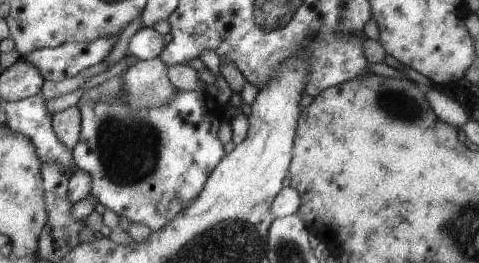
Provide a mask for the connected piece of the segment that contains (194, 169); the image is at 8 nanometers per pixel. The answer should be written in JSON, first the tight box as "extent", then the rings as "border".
{"extent":[74,75,227,231],"border":[[[122,75],[110,78],[89,89],[83,95],[81,102],[78,104],[79,108],[82,110],[82,115],[84,118],[82,124],[83,130],[81,140],[76,146],[74,153],[79,168],[90,172],[93,175],[94,189],[92,194],[95,195],[98,202],[101,202],[101,204],[106,206],[106,208],[113,210],[117,216],[121,216],[121,218],[128,218],[133,223],[148,226],[152,231],[156,231],[165,227],[167,223],[170,223],[171,220],[175,219],[183,211],[187,211],[187,208],[193,204],[193,201],[201,194],[203,187],[206,186],[206,180],[210,178],[211,172],[213,172],[214,168],[218,166],[223,158],[225,158],[225,154],[227,154],[227,152],[225,152],[225,148],[223,148],[223,144],[219,142],[219,136],[217,136],[219,126],[221,126],[221,118],[223,118],[224,115],[224,108],[217,103],[215,98],[209,96],[208,93],[178,90],[176,98],[165,106],[134,111],[128,107],[126,101],[120,96],[123,92],[122,80],[120,79],[121,77]]]}

